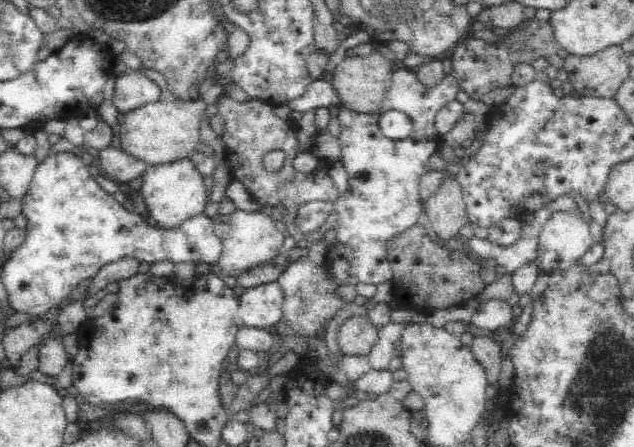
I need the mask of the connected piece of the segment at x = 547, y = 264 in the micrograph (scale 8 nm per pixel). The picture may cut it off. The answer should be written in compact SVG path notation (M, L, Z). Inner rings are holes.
M578 210L570 214L554 212L544 223L537 244L535 263L540 274L550 274L554 269L564 271L578 266L578 262L582 260L582 256L588 252L590 245L594 242L594 238L590 235L589 224L583 222L582 215Z

